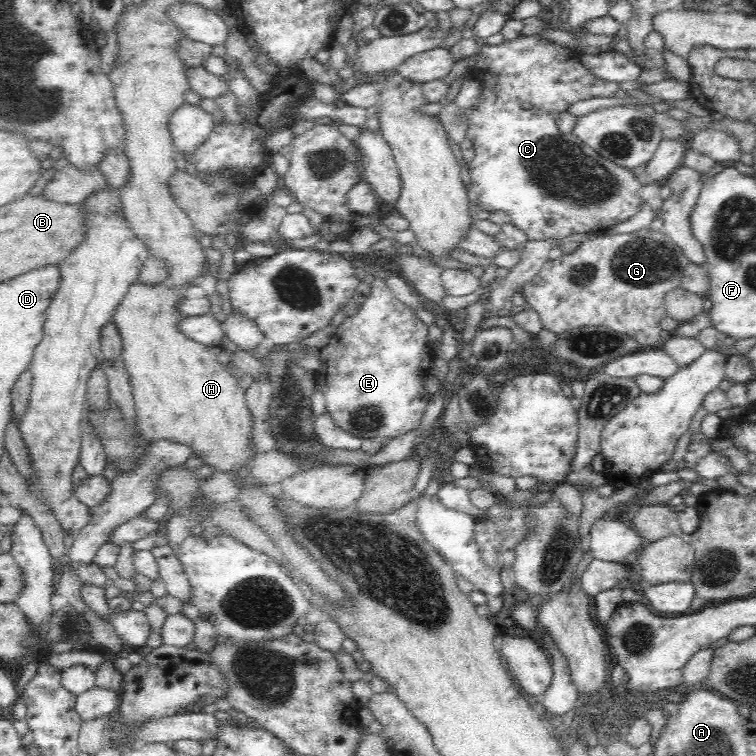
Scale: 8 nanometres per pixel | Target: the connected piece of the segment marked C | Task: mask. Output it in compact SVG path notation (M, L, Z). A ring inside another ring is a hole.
M542 35L524 36L499 45L485 44L476 53L473 68L481 84L481 97L461 122L468 125L466 138L474 146L474 157L467 163L471 178L468 186L478 194L479 208L506 212L511 223L525 232L530 241L598 232L634 216L646 201L641 197L642 177L637 178L632 170L603 158L573 134L563 134L554 117L566 112L568 106L578 100L613 97L620 90L620 83L594 76L582 62L581 54ZM524 102L532 108L522 108Z

